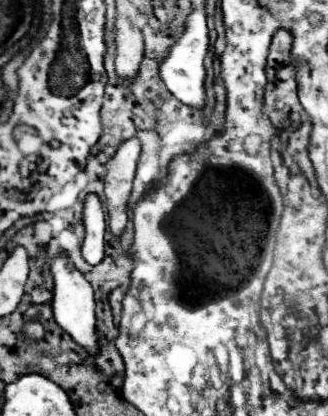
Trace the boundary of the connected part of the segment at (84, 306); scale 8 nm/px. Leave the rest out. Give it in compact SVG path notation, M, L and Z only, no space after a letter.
M59 257L51 263L51 275L55 279L53 291L53 313L55 321L61 329L65 329L71 339L83 347L89 355L99 353L99 337L97 337L97 317L95 317L95 299L91 283L75 269L75 265L67 257Z

